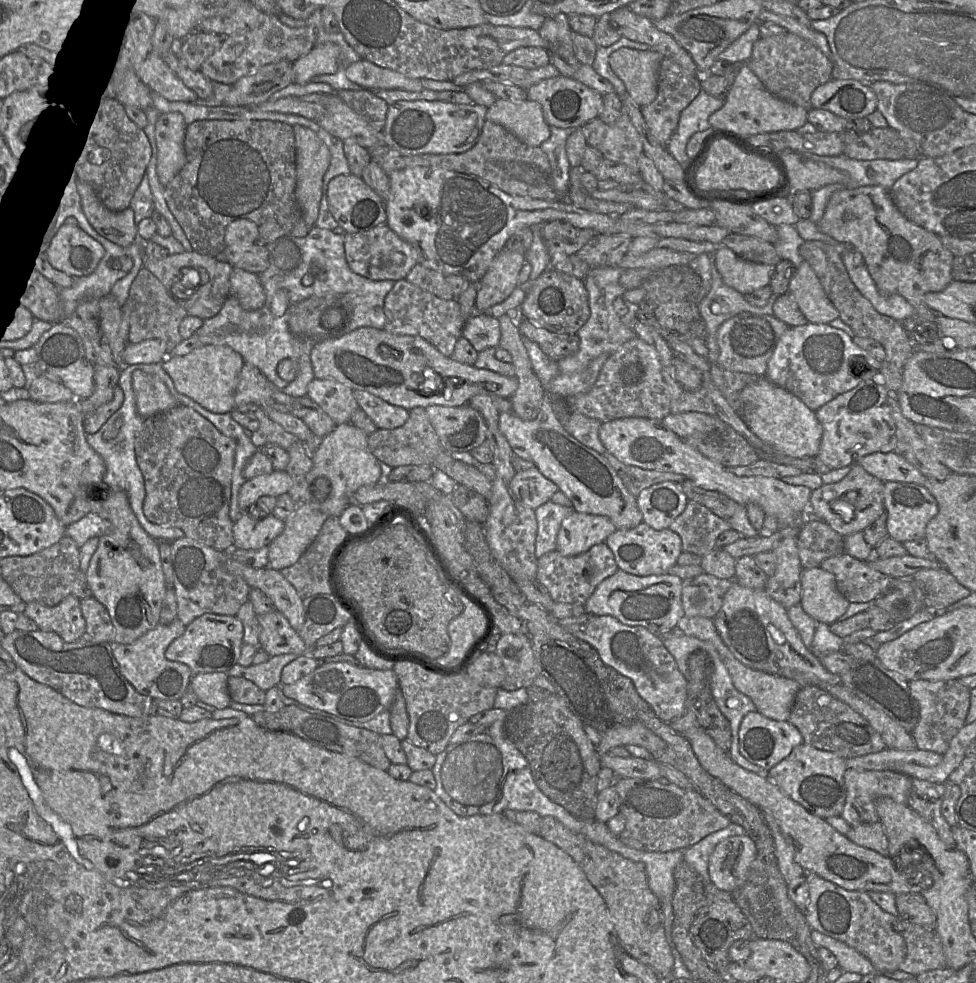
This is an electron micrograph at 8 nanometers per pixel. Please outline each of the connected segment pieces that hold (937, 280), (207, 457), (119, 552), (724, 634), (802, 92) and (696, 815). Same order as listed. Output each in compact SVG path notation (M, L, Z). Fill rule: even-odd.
M874 185L835 191L817 226L823 233L862 253L865 265L882 294L899 294L915 308L915 313L901 322L908 334L924 322L935 321L936 315L926 305L924 296L928 292L944 290L953 281L952 264L955 256L944 247L938 235L908 220L893 202L889 190Z
M178 405L144 420L135 435L134 450L144 479L143 513L150 522L178 528L185 537L219 551L234 548L234 522L229 515L236 451L236 442L232 438L224 436L193 409Z
M108 490L102 505L111 524L110 530L99 537L86 578L92 597L107 609L114 626L112 643L129 644L159 623L162 602L167 592L158 541L142 528L131 509L126 492Z
M737 581L727 591L722 608L712 619L724 644L746 666L765 673L784 676L804 685L839 684L840 675L830 673L803 643L788 617L788 609L764 589L751 589Z
M788 31L771 37L760 37L753 46L747 64L774 97L808 111L813 108L810 101L812 92L832 79L832 60L810 41Z
M665 777L660 779L617 778L614 786L620 797L619 813L626 819L625 829L619 838L626 846L637 850L668 852L676 849L687 849L706 836L725 829L732 823L697 789L681 788Z

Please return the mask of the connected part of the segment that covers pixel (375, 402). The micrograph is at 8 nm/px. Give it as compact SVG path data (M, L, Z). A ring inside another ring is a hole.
M354 390L353 396L378 429L401 427L409 418L409 411L405 408L391 405L367 391Z

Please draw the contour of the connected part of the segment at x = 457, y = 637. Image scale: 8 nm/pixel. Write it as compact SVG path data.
M459 594L459 598L464 610L448 624L450 649L443 657L436 658L438 663L444 666L460 664L486 629L487 620L483 611L465 596Z

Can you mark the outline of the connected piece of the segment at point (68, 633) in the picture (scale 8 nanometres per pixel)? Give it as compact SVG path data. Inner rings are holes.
M70 594L56 606L27 603L25 616L35 621L41 631L57 633L65 642L75 642L86 634L80 599Z

